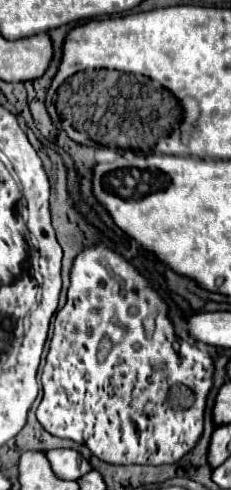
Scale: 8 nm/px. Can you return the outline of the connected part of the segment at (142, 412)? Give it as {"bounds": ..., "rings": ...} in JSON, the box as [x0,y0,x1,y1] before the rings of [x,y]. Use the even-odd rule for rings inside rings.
{"bounds":[36,243,214,465],"rings":[[[98,243],[82,249],[74,259],[68,301],[56,315],[56,327],[40,381],[44,397],[36,417],[50,435],[84,443],[98,459],[112,465],[172,465],[188,455],[202,437],[206,399],[214,383],[214,359],[208,351],[198,349],[198,345],[178,339],[168,319],[168,305],[152,289],[152,283],[136,271],[126,257]],[[144,319],[154,319],[154,331],[150,335],[144,329]],[[104,343],[112,357],[106,365],[98,361],[96,369],[96,357]],[[160,379],[164,387],[170,383],[166,395],[160,391]]]}

